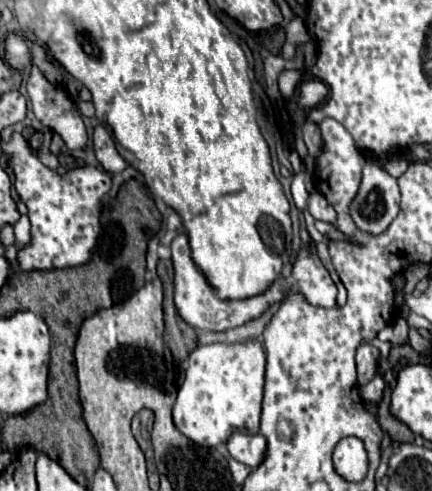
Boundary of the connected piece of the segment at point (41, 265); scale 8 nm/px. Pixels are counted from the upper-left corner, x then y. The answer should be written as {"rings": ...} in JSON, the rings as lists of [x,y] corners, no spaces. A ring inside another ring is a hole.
{"rings":[[[14,135],[10,141],[2,143],[4,151],[12,157],[12,169],[14,169],[14,187],[22,201],[28,207],[28,217],[32,223],[32,243],[30,247],[22,249],[18,253],[18,261],[22,269],[54,269],[54,267],[76,267],[90,259],[90,249],[96,245],[96,237],[100,233],[100,209],[102,209],[102,197],[110,189],[110,175],[104,171],[98,171],[96,167],[82,167],[68,171],[66,177],[60,177],[56,171],[48,169],[38,157],[30,153],[30,145],[22,135]]]}

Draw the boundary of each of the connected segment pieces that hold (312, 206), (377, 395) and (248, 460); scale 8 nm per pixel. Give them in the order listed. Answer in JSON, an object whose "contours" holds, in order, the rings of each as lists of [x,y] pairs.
{"contours":[[[[312,193],[308,199],[308,211],[314,219],[322,219],[326,223],[336,223],[336,211],[328,205],[328,201],[320,193]]],[[[374,377],[372,381],[368,381],[366,385],[359,388],[360,395],[364,401],[378,402],[382,399],[382,391],[384,391],[384,379],[382,377]]],[[[234,431],[226,441],[226,449],[236,461],[254,469],[254,467],[260,465],[262,457],[264,457],[266,439],[260,433],[248,435],[248,433],[242,433],[242,431]]]]}

